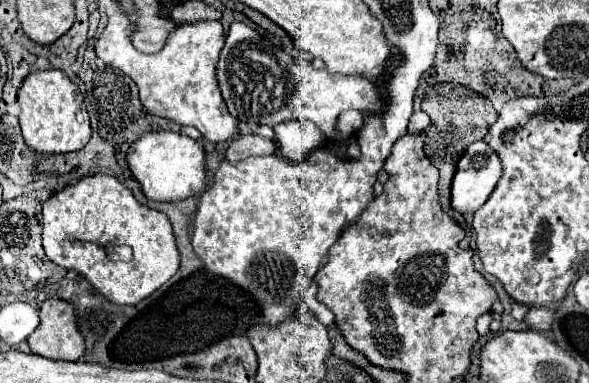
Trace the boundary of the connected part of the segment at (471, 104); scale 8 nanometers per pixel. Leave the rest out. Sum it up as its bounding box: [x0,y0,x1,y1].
[422,82,496,188]

